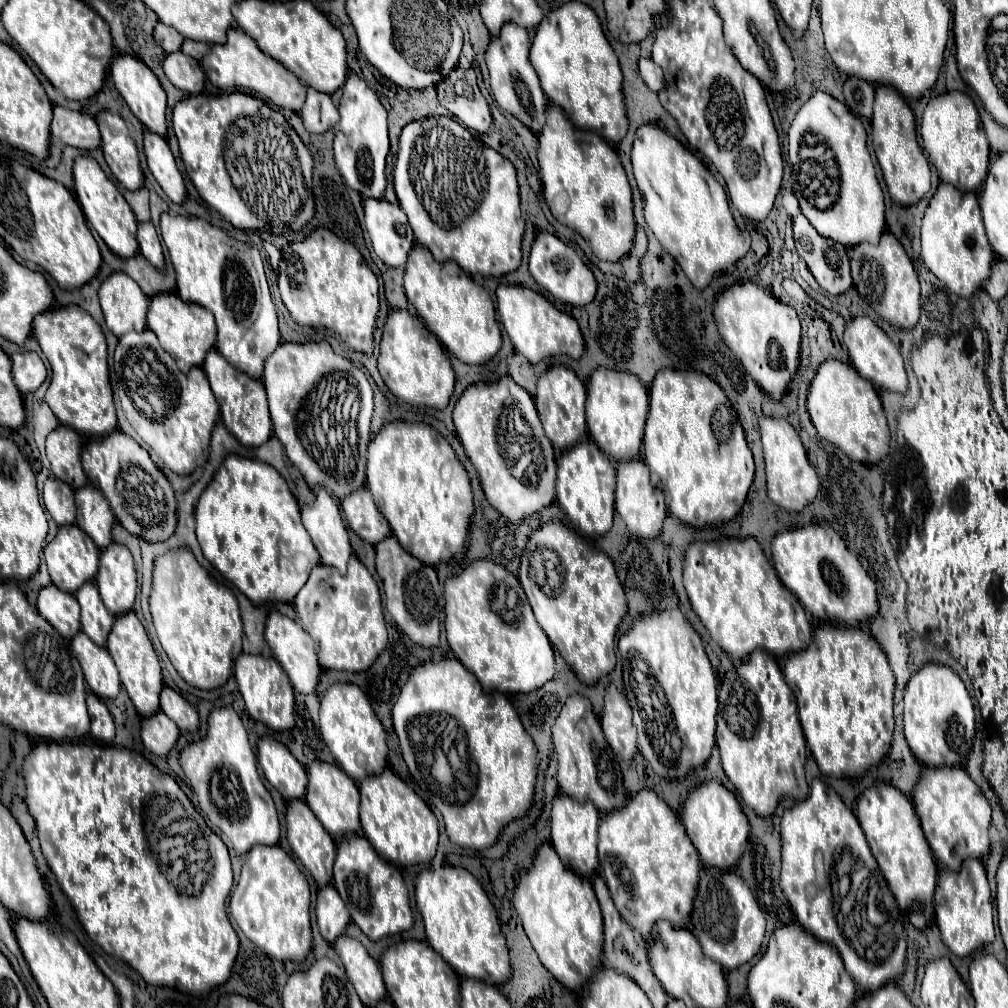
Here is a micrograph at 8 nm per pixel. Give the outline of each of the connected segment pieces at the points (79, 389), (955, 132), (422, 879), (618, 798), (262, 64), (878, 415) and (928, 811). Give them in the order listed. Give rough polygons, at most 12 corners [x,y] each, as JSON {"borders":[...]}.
{"borders":[[[77,304],[33,334],[51,364],[45,402],[83,434],[115,430],[107,340]],[[967,94],[931,98],[919,132],[943,182],[983,184],[989,144]],[[423,870],[417,908],[459,976],[499,986],[509,952],[471,872]],[[569,696],[551,732],[561,792],[603,812],[627,800],[591,702]],[[239,28],[201,60],[209,82],[299,110],[305,86]],[[825,360],[807,410],[819,436],[877,464],[889,428],[871,382]],[[959,766],[923,768],[913,806],[937,858],[989,852],[991,806]]]}

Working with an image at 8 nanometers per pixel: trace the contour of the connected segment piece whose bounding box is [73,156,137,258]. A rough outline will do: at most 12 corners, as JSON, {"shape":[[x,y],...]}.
{"shape":[[77,156],[87,222],[121,258],[137,254],[137,218],[97,160]]}

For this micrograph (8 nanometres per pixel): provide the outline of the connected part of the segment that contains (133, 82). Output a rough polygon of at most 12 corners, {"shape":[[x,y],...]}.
{"shape":[[117,54],[111,80],[143,126],[165,136],[167,98],[149,66]]}

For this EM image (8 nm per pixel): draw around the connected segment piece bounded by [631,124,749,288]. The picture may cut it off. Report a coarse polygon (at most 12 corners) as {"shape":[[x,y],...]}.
{"shape":[[659,124],[631,160],[645,220],[693,286],[749,236],[725,188]]}

